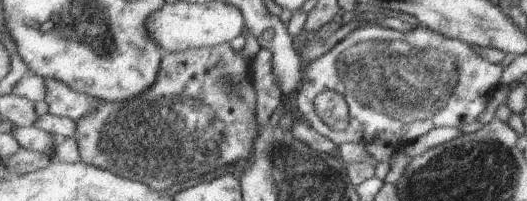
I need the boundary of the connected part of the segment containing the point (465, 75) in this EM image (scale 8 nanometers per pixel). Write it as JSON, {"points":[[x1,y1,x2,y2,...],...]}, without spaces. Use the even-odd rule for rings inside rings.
{"points":[[420,25,409,32,397,32,394,28,362,27,351,32,330,53,305,64,305,76,296,94,294,108,303,120,338,146,385,141,400,147,422,140,422,136,434,132,434,128,459,128,460,124,475,122,476,116,482,113,488,94,492,94,492,88,500,84,498,78,501,73,500,63,490,63,476,54,475,49,470,52,470,46,446,40,442,38,442,32,435,32,432,28],[442,86,450,98,450,104,444,108]]}

